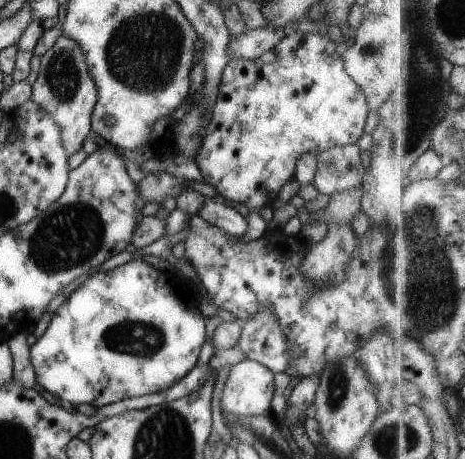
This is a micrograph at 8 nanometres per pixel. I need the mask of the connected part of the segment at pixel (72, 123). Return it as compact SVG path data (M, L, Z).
M64 35L58 36L54 45L39 57L39 70L31 85L29 99L54 119L56 127L60 129L60 145L66 157L79 151L82 142L91 137L90 115L96 97L96 85L88 75L84 53L80 51L79 43Z

